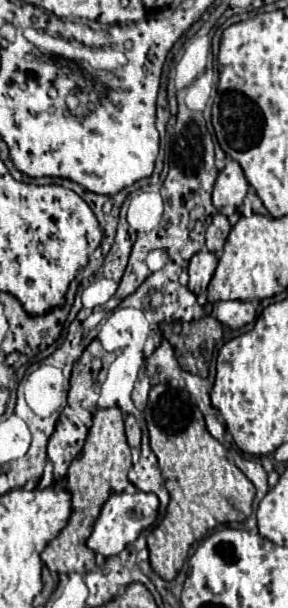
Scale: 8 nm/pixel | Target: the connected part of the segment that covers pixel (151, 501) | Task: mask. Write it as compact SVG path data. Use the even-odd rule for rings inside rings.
M136 491L134 495L128 495L128 493L112 493L110 499L104 503L96 523L94 523L94 529L92 529L92 535L88 539L88 547L94 551L94 553L100 553L104 557L112 557L112 555L118 555L126 545L134 543L136 537L154 523L158 515L158 497L154 497L154 493L144 493L144 491Z

